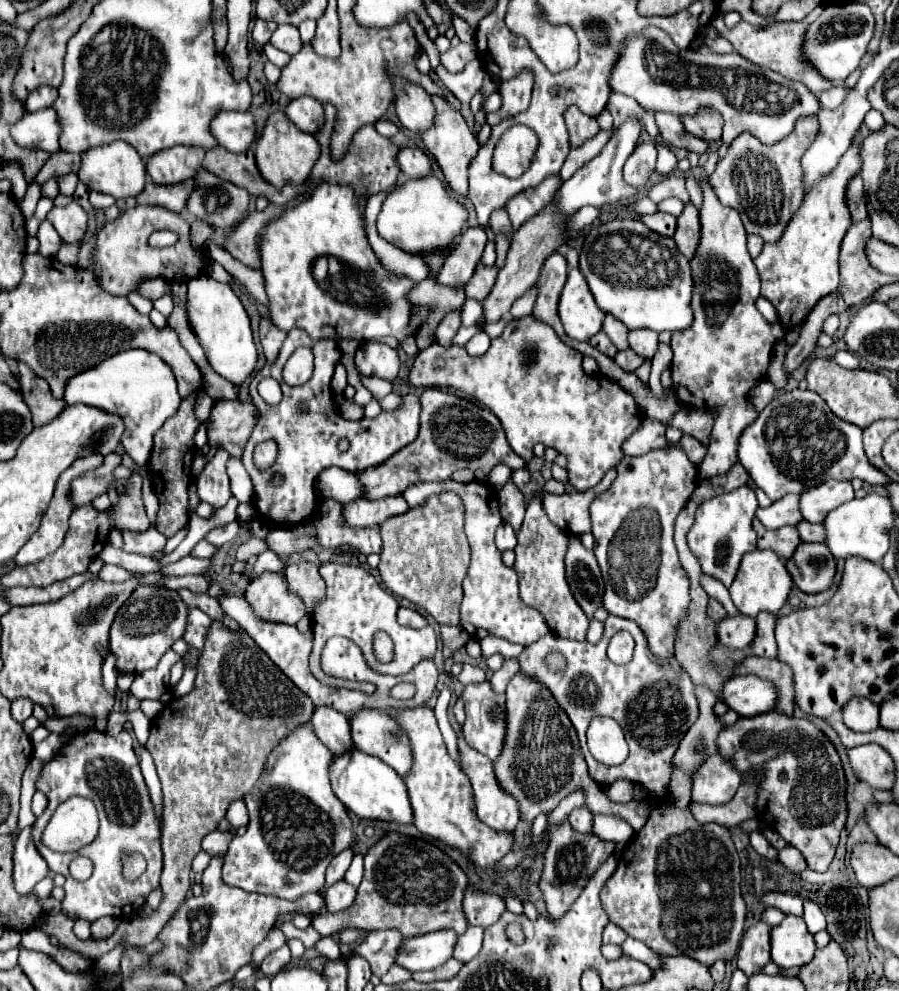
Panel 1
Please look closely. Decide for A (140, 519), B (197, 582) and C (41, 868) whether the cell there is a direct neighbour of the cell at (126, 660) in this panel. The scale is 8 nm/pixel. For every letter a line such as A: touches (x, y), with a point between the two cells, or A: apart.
A: apart
B: touches (169, 588)
C: apart

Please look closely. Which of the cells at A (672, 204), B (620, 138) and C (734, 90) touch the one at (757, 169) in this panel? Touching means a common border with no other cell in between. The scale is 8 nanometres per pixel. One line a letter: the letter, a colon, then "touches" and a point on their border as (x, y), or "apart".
A: apart
B: apart
C: touches (759, 139)

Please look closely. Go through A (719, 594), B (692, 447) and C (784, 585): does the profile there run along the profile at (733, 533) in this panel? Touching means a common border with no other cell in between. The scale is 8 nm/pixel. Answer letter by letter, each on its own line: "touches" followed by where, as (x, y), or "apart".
A: touches (716, 578)
B: apart
C: touches (740, 564)

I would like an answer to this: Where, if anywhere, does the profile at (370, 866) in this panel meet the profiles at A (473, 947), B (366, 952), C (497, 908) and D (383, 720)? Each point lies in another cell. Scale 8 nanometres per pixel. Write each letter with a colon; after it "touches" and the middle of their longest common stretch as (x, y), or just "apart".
A: touches (463, 932)
B: touches (387, 929)
C: touches (462, 906)
D: apart

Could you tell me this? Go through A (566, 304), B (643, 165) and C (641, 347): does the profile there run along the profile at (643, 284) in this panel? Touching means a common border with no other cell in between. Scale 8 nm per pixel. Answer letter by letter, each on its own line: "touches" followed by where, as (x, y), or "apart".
A: touches (591, 291)
B: apart
C: touches (644, 329)

